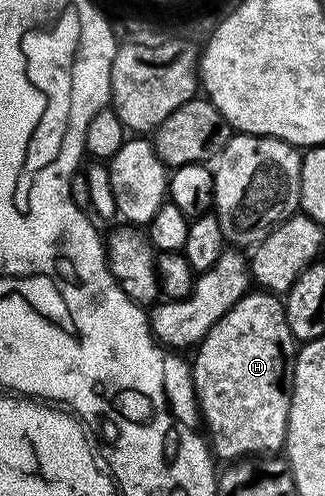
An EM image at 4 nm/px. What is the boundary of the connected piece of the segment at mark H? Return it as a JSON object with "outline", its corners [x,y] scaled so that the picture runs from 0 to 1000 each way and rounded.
{"outline":[[[772,585],[757,597],[745,597],[732,609],[677,641],[643,665],[643,673],[609,696],[588,760],[600,766],[600,808],[612,813],[612,839],[637,853],[634,877],[643,881],[643,901],[677,929],[723,931],[738,923],[772,923],[788,915],[846,915],[883,893],[883,853],[889,851],[889,819],[895,817],[895,784],[889,776],[908,764],[908,722],[914,716],[914,688],[895,671],[895,651],[883,647],[883,625],[874,607],[855,595],[818,585]]]}

